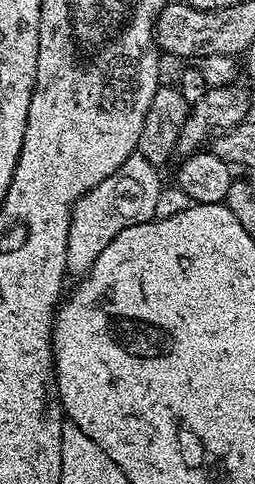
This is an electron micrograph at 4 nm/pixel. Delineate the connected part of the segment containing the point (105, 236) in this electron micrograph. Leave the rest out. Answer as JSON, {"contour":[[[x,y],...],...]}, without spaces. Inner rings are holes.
{"contour":[[[134,154],[110,174],[94,190],[90,190],[77,200],[72,206],[70,218],[70,234],[66,242],[66,266],[69,277],[83,278],[94,266],[98,254],[122,234],[130,226],[138,226],[142,222],[153,219],[158,206],[158,194],[162,187],[162,181],[158,173],[157,165],[146,162],[139,154]]]}

